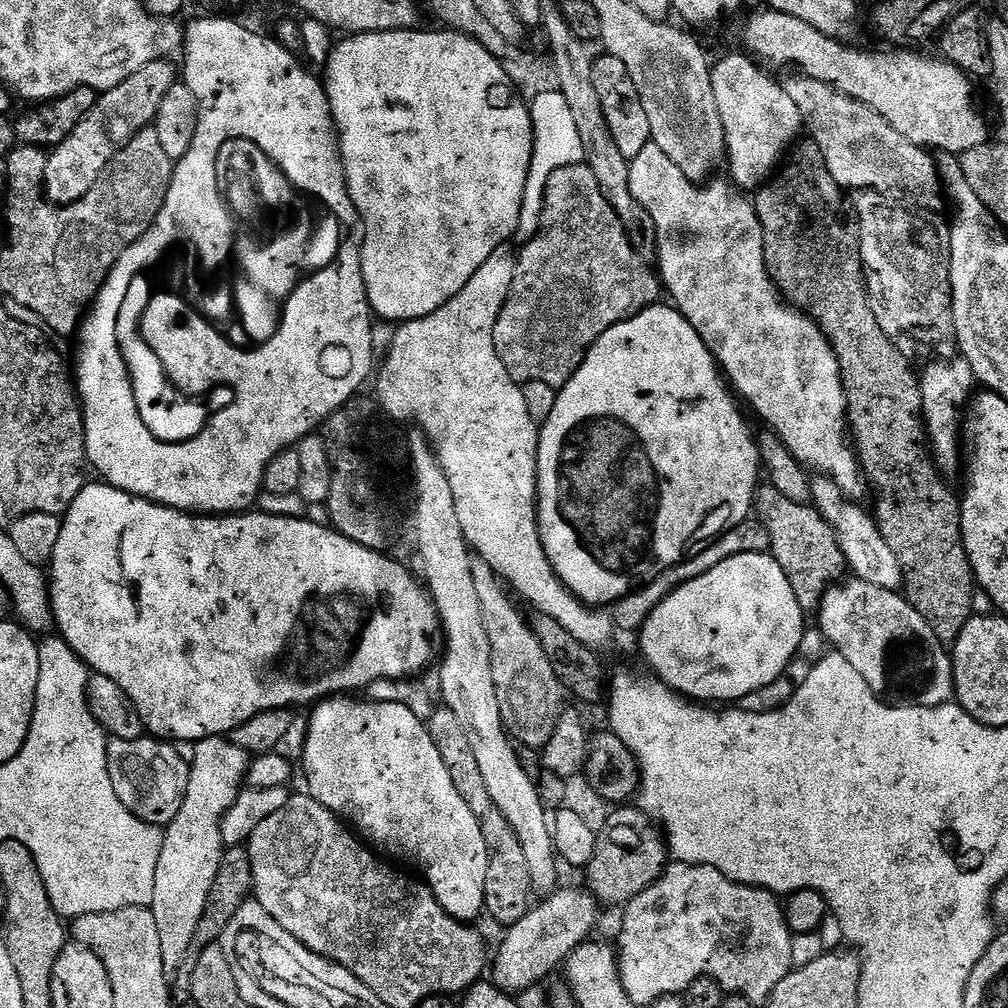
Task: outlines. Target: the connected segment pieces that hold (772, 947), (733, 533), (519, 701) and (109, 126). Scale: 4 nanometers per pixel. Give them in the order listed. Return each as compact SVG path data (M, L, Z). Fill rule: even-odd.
M679 862L669 863L668 867L664 870L664 875L656 883L651 884L645 892L635 896L626 905L623 912L624 921L620 924L620 944L618 943L620 977L622 978L622 986L626 990L626 994L637 1006L650 1006L656 1000L679 997L695 980L703 976L714 978L724 987L725 993L745 996L746 998L750 998L753 1006L764 1006L772 993L774 993L774 988L787 975L793 972L792 955L790 954L793 934L788 928L788 923L784 917L784 905L778 899L777 893L767 892L765 888L753 888L751 884L734 882L730 878L726 878L726 874L722 874L710 866L682 864Z
M749 518L736 528L729 528L728 531L715 542L709 543L707 546L701 548L704 549L702 549L697 556L689 555L686 562L677 564L674 570L669 570L663 572L660 576L655 576L653 580L647 581L643 586L637 587L635 590L629 592L627 596L623 596L620 600L616 601L614 607L611 609L611 613L613 620L616 622L616 627L621 633L639 633L647 616L649 616L678 585L685 584L688 580L698 578L703 572L709 572L714 566L718 566L718 562L722 562L731 556L737 556L738 554L762 554L763 552L771 553L772 551L770 534L766 530L766 526L760 523L759 519L756 518Z
M473 555L470 575L474 578L478 602L482 602L483 621L490 638L494 688L498 690L504 729L517 745L542 750L546 742L550 742L560 716L566 710L566 689L558 674L554 674L554 666L550 666L550 658L546 658L546 650L542 650L542 642L538 642L533 634L531 623L526 616L524 620L523 614L516 609L517 601L509 594L490 562Z
M171 59L150 62L150 66L142 66L142 70L138 70L138 74L130 74L130 78L126 78L126 82L122 82L111 88L109 92L103 93L97 99L94 110L90 110L90 114L86 114L86 118L82 118L82 122L78 122L78 126L74 126L74 134L70 134L70 138L66 138L66 142L62 142L47 153L48 161L44 171L43 189L48 203L63 206L78 202L94 186L94 182L98 182L98 178L104 173L108 163L141 130L153 127L158 114L158 106L162 106L162 98L166 98L170 86L174 86L178 82L178 68L177 65L175 68L172 63Z

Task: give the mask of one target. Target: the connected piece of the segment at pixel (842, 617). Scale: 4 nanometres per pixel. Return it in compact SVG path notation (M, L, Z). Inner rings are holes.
M848 578L839 586L828 589L818 609L820 616L819 631L823 632L824 639L832 644L835 651L874 690L876 695L888 702L899 702L913 708L933 708L939 704L947 704L953 699L954 685L952 682L952 658L949 649L942 641L936 639L934 630L914 610L914 606L899 591L891 592L882 586L874 586L870 582L862 582L855 578Z

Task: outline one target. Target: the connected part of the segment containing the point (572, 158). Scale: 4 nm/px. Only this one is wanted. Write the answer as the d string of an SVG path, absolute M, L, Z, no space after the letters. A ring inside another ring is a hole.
M560 92L539 95L530 104L532 114L532 161L530 174L526 182L525 205L543 205L546 186L550 182L550 174L554 170L562 170L562 166L574 166L584 163L582 138L578 134L578 126L570 111L570 105Z

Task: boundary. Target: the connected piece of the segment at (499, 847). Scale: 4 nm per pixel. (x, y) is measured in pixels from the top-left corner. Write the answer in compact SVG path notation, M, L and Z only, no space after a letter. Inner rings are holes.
M489 807L487 811L488 813L480 816L482 838L486 838L488 851L484 910L489 917L492 915L494 923L511 926L522 922L522 918L526 918L528 909L533 907L534 893L530 882L530 869L522 851L522 842L518 842L518 834L514 834L514 826L506 822L506 814L502 814L494 807Z

